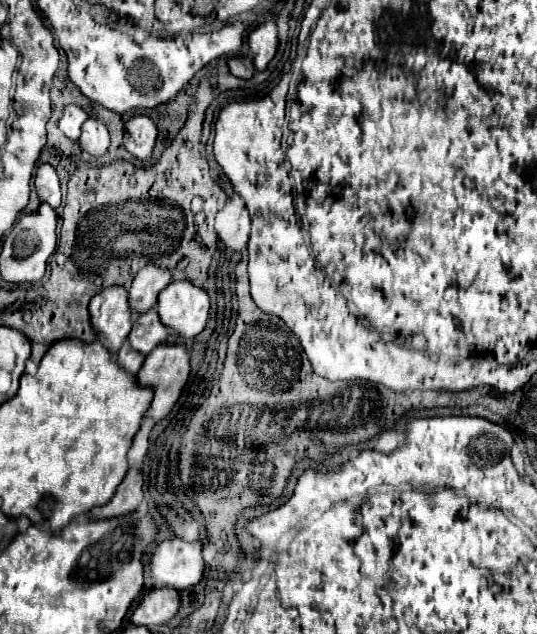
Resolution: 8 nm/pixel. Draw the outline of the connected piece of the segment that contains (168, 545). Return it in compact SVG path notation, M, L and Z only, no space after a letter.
M180 539L162 541L150 559L150 577L154 587L174 587L178 591L194 587L202 581L204 561L202 543L186 543Z

